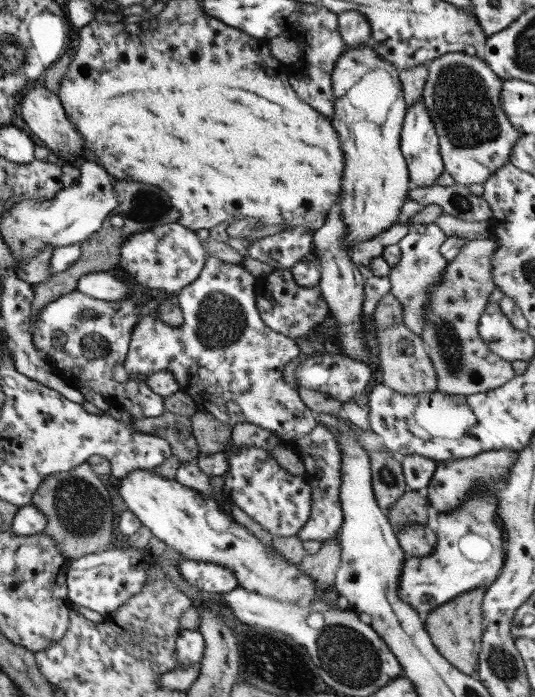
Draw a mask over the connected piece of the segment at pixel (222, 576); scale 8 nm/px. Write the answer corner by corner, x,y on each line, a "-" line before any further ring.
183,560
178,563
177,569
181,578
195,585
199,591
227,593
237,587
228,568
209,561

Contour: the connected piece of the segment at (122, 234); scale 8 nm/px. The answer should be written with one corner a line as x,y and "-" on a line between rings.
114,180
113,186
117,206
108,212
101,221
101,228
94,232
88,240
81,245
81,257
79,257
69,268
55,274
50,274
45,282
33,286
34,295
30,306
30,334
34,329
36,314
40,308
48,302
59,298
64,293
76,290
76,282
80,276
93,271
109,271
115,267
119,260
119,250
125,238
145,230
157,229
159,226
175,223
179,218
179,211
170,204
167,194
158,187
142,184
139,182
127,182
127,180

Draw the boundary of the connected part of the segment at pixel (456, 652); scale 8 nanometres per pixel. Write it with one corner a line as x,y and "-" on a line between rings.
479,588
475,592
465,592
424,614
425,633
429,636
437,653
447,660
451,667
470,677
475,675
481,636
484,632
481,600
485,590
486,588

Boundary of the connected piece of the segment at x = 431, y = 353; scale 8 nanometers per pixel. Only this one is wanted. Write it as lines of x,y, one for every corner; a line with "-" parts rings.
493,238
474,239
466,242
455,259
447,263
440,282
430,286
428,306
424,308
424,314
422,314
424,327
419,336
425,344
426,355
430,358
435,371
436,391
444,395
469,396
477,395
479,392
493,391
514,377
511,363
491,352
491,349
480,339
477,332
478,318
488,303
489,293
494,289
490,261
491,254
495,250
495,242

